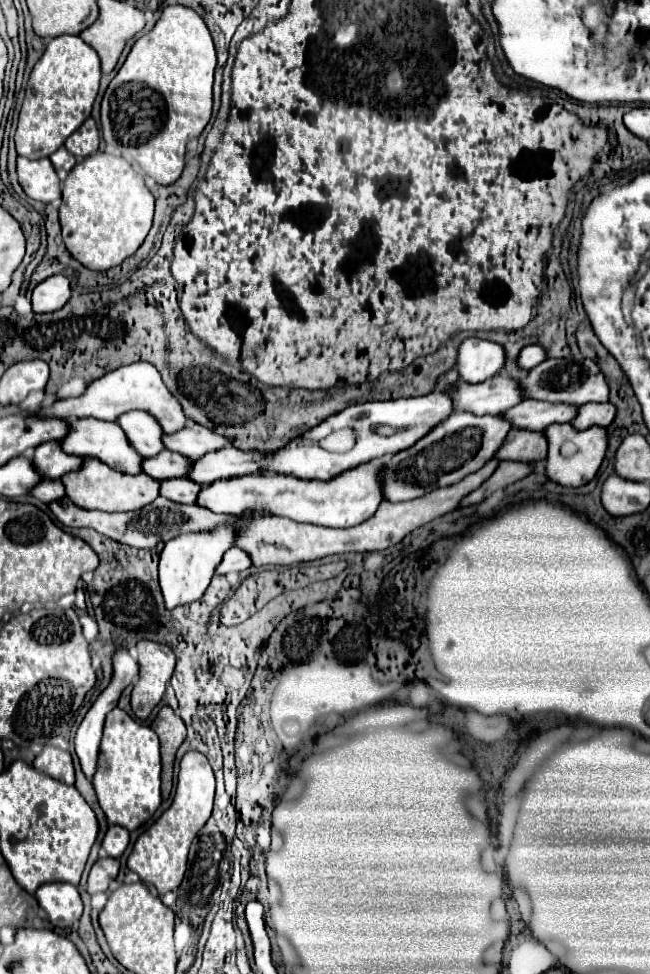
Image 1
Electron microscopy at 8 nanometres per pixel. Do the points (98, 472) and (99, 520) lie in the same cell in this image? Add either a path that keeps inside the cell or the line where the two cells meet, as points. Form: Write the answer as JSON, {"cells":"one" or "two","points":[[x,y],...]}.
{"cells":"two","points":[[66,496],[75,505],[83,509],[106,512],[136,511],[146,507],[149,503],[155,502],[155,499],[158,499],[160,496]]}

